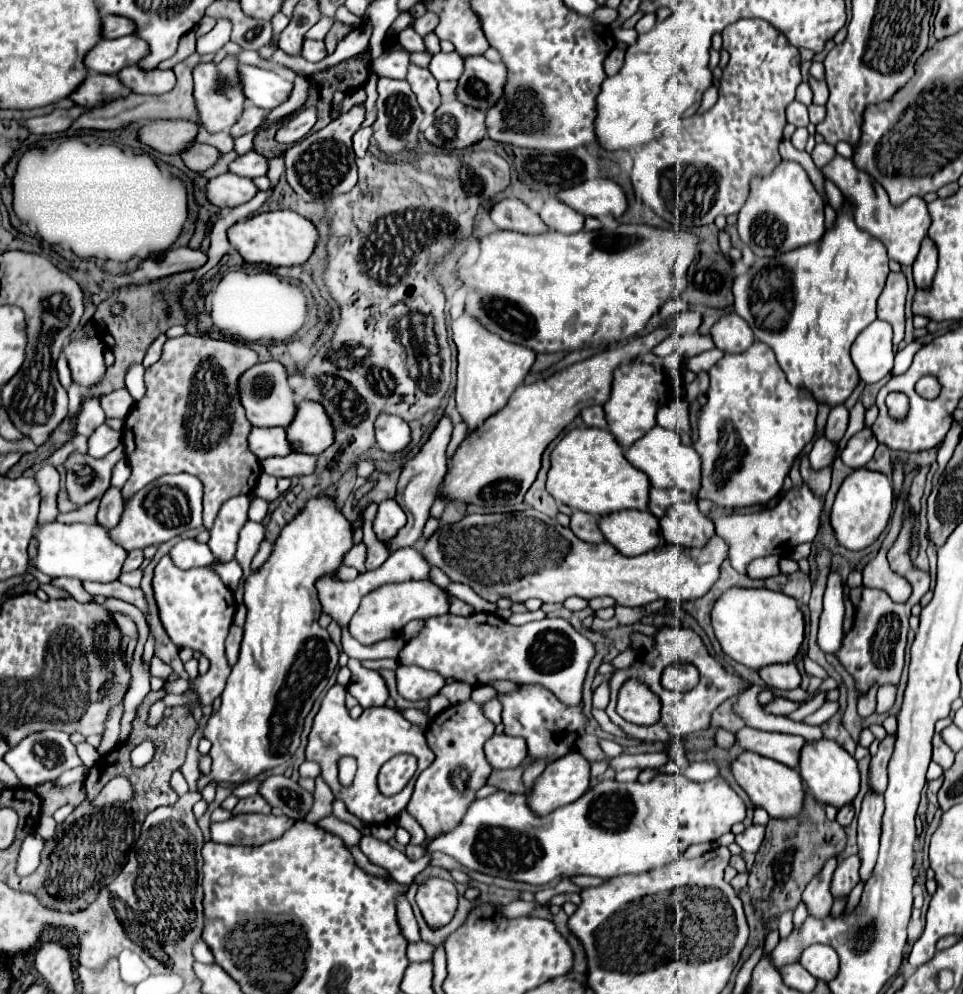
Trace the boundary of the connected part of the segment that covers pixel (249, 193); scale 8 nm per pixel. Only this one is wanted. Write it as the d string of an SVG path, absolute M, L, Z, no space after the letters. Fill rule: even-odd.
M225 172L207 182L205 196L211 204L219 208L235 208L257 194L255 184L249 178Z

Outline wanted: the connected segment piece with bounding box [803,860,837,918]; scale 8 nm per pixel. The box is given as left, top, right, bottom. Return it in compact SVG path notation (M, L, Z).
M829 860L819 876L815 876L815 880L811 880L803 892L803 904L807 906L807 914L813 918L825 918L833 906L833 896L829 896L829 880L833 876L833 868L837 868L837 860Z

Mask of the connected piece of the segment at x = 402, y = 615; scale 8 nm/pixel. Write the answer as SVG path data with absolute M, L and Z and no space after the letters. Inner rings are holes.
M409 580L409 582L399 582L399 584L385 584L383 588L377 588L363 596L357 612L353 614L349 622L351 634L365 646L371 646L379 640L399 636L403 626L411 620L417 618L429 618L437 614L447 614L449 612L449 596L445 590L435 586L429 580Z

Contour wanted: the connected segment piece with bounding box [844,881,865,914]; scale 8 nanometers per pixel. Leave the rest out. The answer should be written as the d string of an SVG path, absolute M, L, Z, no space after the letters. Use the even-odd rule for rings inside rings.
M860 881L849 894L848 904L844 909L844 912L846 914L849 914L850 912L852 912L854 908L857 906L857 904L859 903L864 886L865 884Z

